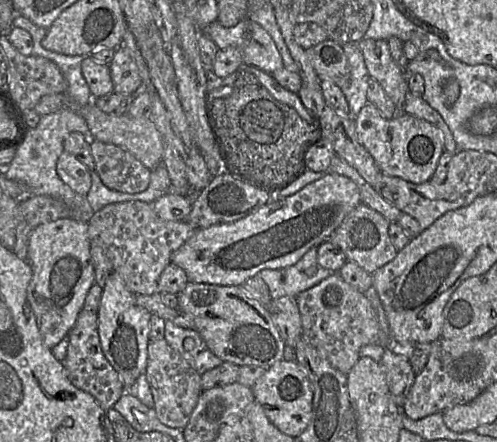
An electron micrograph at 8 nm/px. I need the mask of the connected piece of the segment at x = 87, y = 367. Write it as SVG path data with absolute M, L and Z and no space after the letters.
M83 307L67 339L66 355L62 361L67 378L76 388L92 395L105 412L112 409L126 389L102 351L97 313Z

